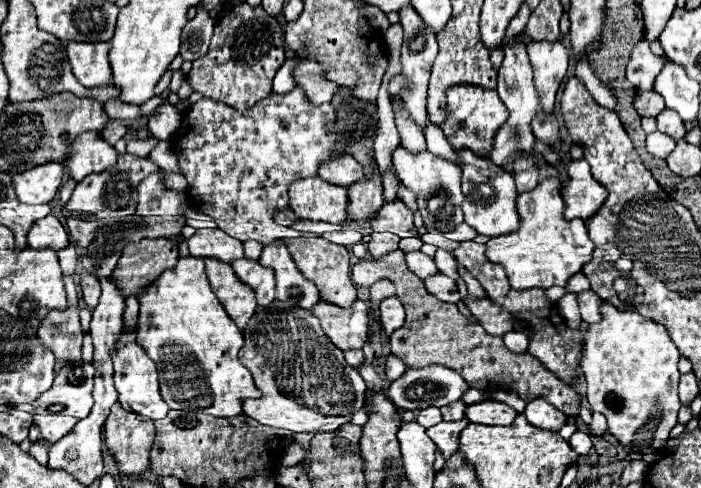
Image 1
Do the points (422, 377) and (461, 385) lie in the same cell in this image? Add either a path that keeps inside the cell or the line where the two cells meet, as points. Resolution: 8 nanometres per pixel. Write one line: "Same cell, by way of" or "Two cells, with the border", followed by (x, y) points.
Same cell, by way of (423, 375)

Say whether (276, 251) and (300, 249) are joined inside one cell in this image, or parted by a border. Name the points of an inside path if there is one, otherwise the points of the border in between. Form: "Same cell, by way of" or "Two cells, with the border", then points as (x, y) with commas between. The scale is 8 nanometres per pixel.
Two cells, with the border (282, 240), (283, 244), (289, 249), (301, 274), (307, 280), (313, 282), (319, 289), (320, 299)

